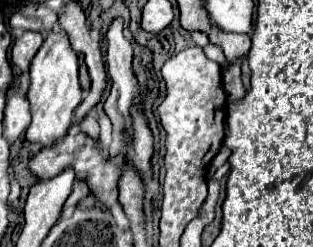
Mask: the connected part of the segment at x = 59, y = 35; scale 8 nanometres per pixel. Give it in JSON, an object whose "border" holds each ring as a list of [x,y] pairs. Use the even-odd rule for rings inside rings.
{"border":[[[49,31],[41,49],[31,63],[31,85],[27,91],[31,103],[33,121],[27,129],[27,141],[41,143],[51,147],[57,139],[65,137],[71,127],[73,111],[81,103],[81,85],[79,85],[79,55],[71,49],[69,37],[63,31]]]}

